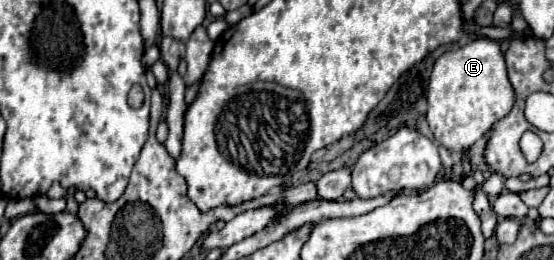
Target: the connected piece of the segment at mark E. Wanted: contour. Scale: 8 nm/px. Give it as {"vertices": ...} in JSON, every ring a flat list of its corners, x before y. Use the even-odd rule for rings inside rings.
{"vertices":[[477,37,463,47,445,51,435,61,427,91,427,123,439,148,448,149,447,156,461,158,463,151,477,143,493,127,493,123,511,111,513,101,515,93,507,79,505,57,499,43]]}

